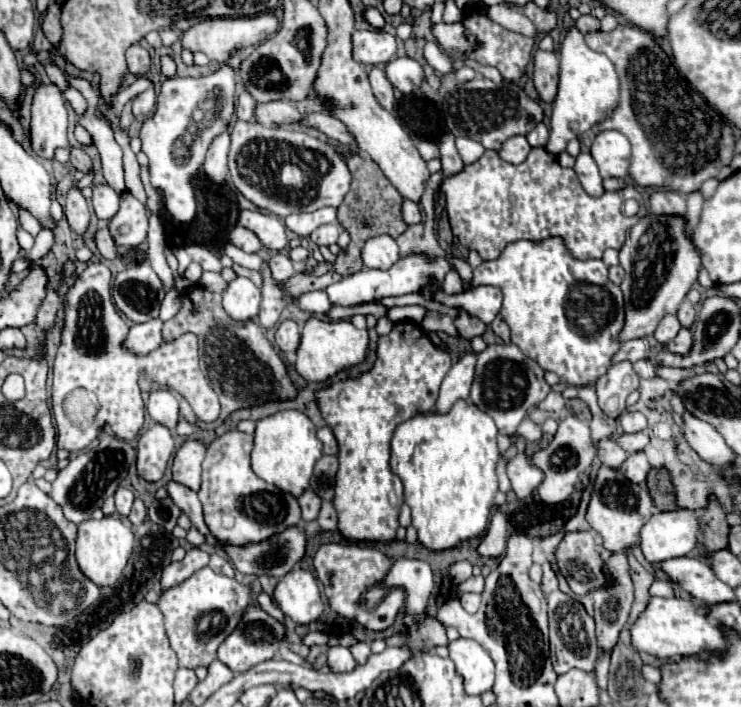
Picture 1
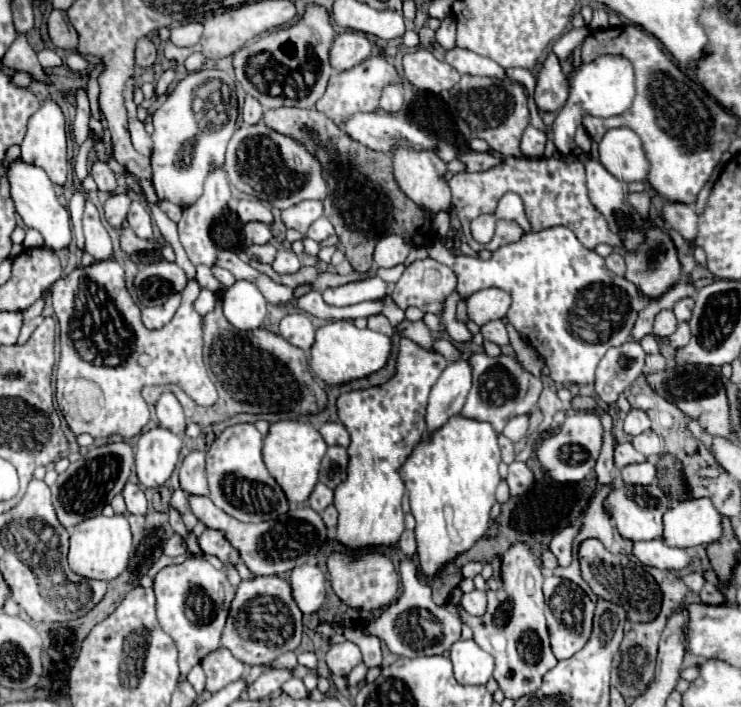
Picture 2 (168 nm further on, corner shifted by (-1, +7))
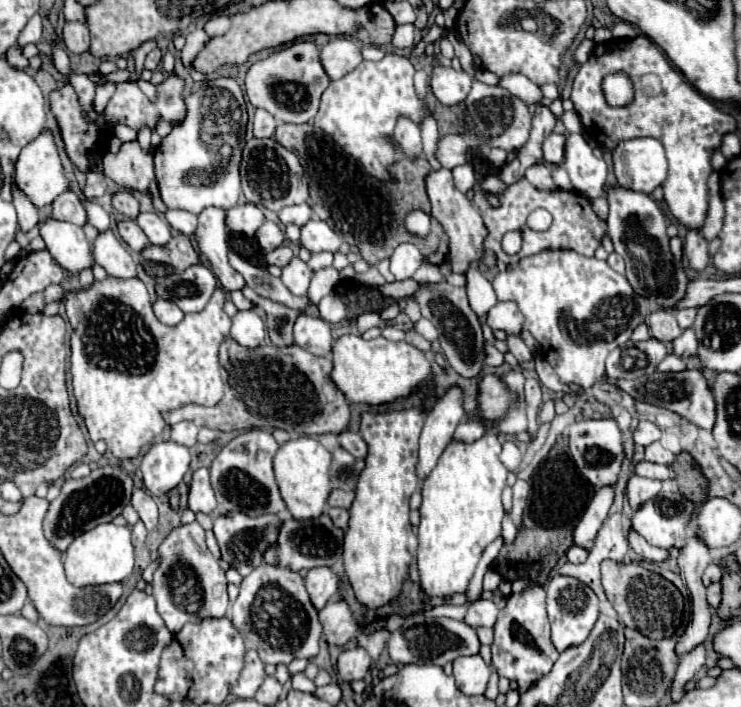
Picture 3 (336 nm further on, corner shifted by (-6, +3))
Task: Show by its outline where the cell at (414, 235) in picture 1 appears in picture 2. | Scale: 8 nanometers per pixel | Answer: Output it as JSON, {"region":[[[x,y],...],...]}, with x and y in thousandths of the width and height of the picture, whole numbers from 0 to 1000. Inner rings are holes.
{"region":[[[534,375],[532,380],[510,380],[510,383],[505,383],[505,386],[507,386],[513,395],[524,397],[524,400],[534,400],[543,383],[545,383],[545,375]]]}

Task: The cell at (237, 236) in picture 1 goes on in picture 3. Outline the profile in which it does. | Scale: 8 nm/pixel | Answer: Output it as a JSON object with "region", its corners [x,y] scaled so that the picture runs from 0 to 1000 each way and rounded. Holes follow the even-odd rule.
{"region":[[[358,313],[358,315],[347,324],[344,335],[347,335],[347,341],[350,341],[350,347],[352,347],[352,352],[355,352],[358,358],[374,352],[377,347],[382,347],[382,338],[385,338],[379,321],[377,321],[374,315],[368,315],[368,313]]]}

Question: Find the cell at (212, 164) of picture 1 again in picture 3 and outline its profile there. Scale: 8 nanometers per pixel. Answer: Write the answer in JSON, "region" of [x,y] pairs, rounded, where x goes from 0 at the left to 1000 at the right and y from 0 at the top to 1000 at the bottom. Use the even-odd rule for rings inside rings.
{"region":[[[279,293],[274,301],[266,304],[266,324],[260,330],[263,347],[271,358],[271,364],[285,375],[282,380],[296,395],[298,406],[304,412],[317,412],[331,403],[328,392],[309,375],[306,369],[306,298]]]}

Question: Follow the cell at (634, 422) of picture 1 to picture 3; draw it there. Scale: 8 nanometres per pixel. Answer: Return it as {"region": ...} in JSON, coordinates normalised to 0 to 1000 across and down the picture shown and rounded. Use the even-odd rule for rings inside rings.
{"region":[[[862,595],[862,601],[860,601],[860,607],[857,607],[857,612],[854,612],[854,621],[857,621],[857,627],[860,629],[879,629],[881,624],[887,624],[892,618],[892,610],[889,610],[889,604],[884,601],[884,598],[879,598],[879,595]]]}

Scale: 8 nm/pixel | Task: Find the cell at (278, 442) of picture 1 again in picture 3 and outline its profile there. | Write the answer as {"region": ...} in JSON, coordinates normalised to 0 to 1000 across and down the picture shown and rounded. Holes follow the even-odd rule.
{"region":[[[420,615],[390,621],[371,641],[368,646],[371,678],[379,692],[379,703],[398,734],[430,731],[439,723],[439,709],[447,694],[444,658],[447,658],[447,641],[428,624],[428,618]]]}

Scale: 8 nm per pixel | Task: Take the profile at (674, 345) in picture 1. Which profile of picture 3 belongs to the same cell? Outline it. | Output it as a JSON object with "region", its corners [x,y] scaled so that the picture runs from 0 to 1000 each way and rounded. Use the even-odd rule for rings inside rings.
{"region":[[[924,465],[911,482],[908,482],[908,499],[916,505],[933,505],[941,499],[941,477],[935,465]]]}

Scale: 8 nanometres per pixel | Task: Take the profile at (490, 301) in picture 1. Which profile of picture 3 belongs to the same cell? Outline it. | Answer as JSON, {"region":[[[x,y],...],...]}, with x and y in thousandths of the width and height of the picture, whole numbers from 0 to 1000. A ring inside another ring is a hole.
{"region":[[[673,426],[657,443],[657,460],[663,465],[676,465],[684,474],[700,474],[706,463],[706,446],[692,426]]]}

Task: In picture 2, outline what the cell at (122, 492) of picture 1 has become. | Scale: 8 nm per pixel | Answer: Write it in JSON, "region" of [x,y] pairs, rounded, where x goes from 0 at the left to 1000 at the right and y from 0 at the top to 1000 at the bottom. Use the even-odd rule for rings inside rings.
{"region":[[[173,683],[165,694],[167,706],[170,706],[170,717],[178,728],[197,728],[200,723],[200,711],[197,711],[197,703],[192,697],[192,692],[181,683]]]}

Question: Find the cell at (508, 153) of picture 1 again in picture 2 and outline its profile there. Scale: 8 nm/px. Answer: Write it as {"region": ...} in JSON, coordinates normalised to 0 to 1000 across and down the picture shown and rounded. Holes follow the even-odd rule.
{"region":[[[718,177],[710,180],[710,188],[704,191],[702,211],[710,222],[731,222],[734,219],[734,205],[737,205],[737,188],[729,182],[721,182]]]}

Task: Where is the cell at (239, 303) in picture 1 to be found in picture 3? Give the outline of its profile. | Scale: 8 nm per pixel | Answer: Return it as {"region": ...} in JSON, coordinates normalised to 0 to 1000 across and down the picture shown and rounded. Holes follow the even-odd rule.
{"region":[[[341,429],[339,437],[320,440],[312,454],[312,477],[328,491],[347,491],[358,479],[358,448],[350,431]]]}

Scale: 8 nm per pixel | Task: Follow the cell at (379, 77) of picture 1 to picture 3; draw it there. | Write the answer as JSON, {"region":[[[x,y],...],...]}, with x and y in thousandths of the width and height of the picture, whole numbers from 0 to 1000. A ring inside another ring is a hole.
{"region":[[[538,165],[530,191],[538,208],[544,211],[547,222],[557,225],[568,219],[568,191],[565,191],[565,177],[560,177],[560,171],[555,171],[552,165]]]}

